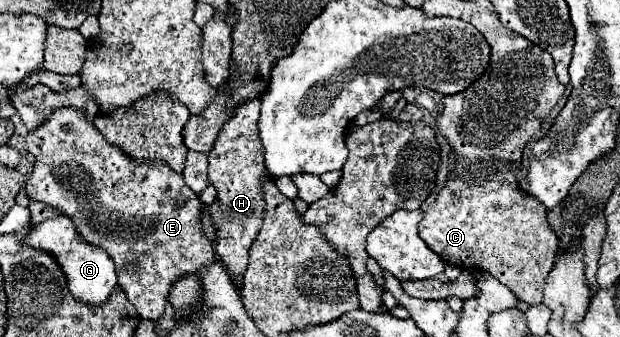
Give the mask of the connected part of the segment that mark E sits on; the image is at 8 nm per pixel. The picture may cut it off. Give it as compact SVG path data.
M64 107L50 113L44 119L44 125L28 131L24 141L26 149L36 155L36 169L26 181L28 197L62 209L72 217L84 241L108 251L116 263L118 285L136 305L142 319L158 321L164 315L172 285L188 273L196 275L216 259L212 241L208 241L200 229L202 203L184 183L184 177L166 167L162 161L136 161L134 157L128 157L124 151L116 149L116 145L110 141L104 141L94 125L94 119L84 117L84 109Z

